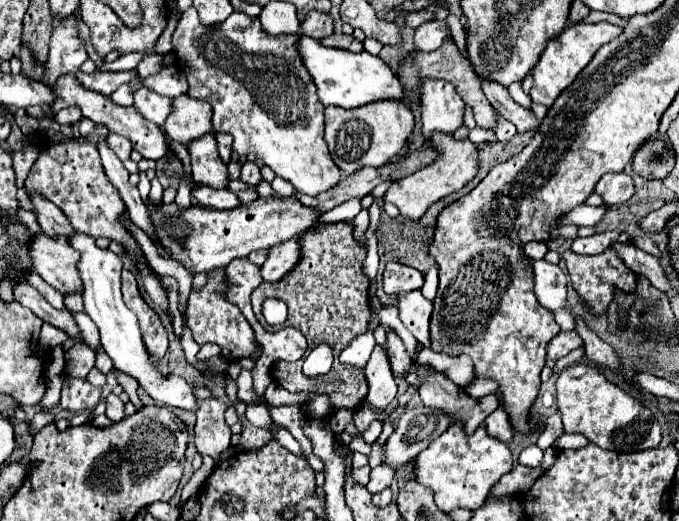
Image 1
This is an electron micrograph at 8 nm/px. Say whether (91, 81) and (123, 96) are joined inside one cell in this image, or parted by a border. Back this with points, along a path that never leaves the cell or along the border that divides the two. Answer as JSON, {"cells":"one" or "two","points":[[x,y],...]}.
{"cells":"two","points":[[110,96],[119,86],[129,83]]}

